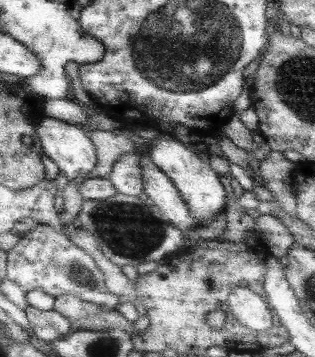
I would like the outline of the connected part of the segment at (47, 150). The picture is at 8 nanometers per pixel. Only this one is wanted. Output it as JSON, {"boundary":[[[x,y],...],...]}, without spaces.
{"boundary":[[[45,117],[38,126],[43,153],[49,157],[68,180],[84,178],[97,167],[97,146],[91,131],[84,124],[74,124],[56,117]]]}

